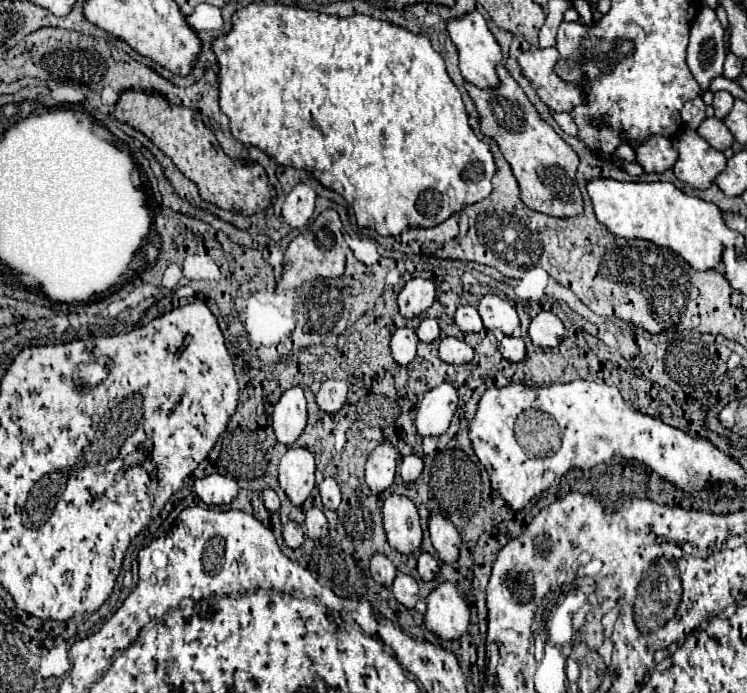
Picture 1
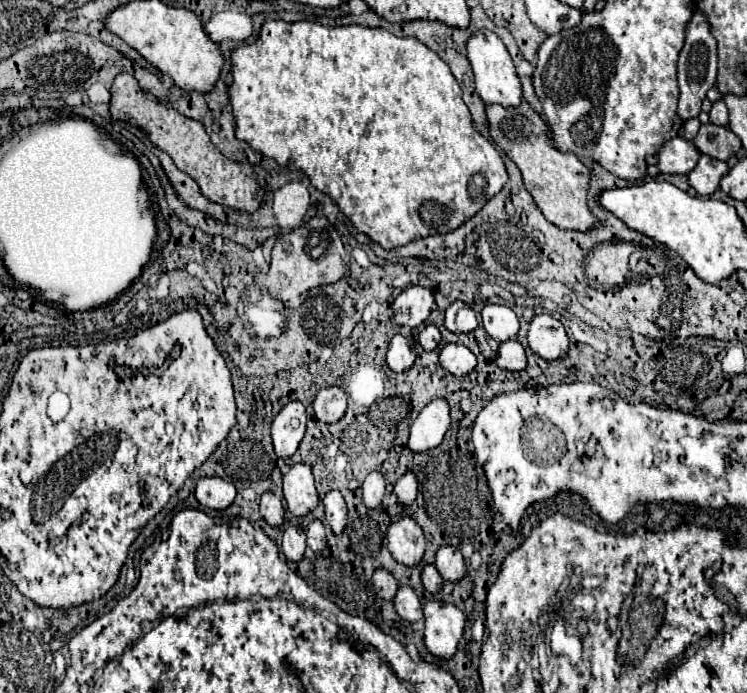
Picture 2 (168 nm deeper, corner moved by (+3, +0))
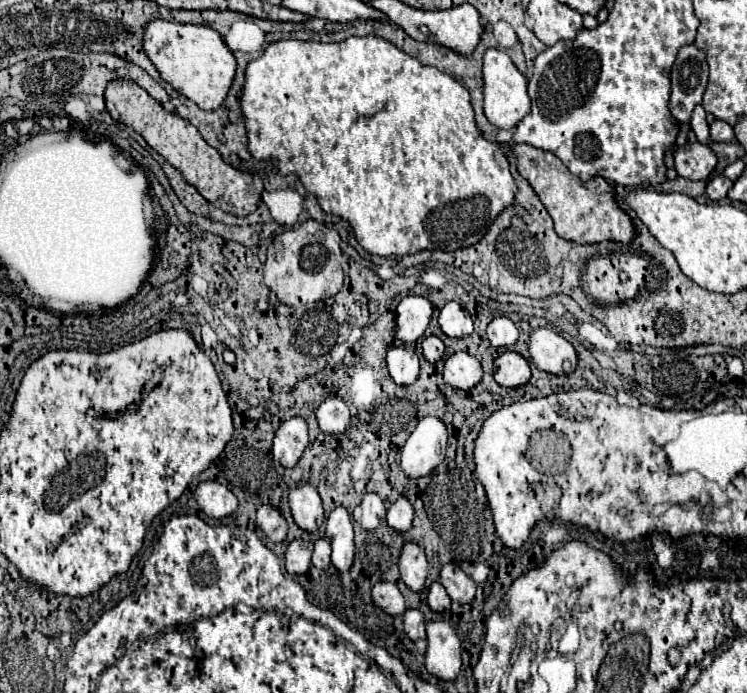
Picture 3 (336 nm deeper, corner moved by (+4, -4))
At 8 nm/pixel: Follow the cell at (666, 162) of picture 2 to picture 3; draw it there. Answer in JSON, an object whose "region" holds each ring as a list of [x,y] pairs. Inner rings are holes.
{"region":[[[686,143],[684,147],[676,149],[674,163],[680,177],[700,181],[700,179],[708,179],[714,173],[718,165],[718,157],[710,149],[710,145]]]}

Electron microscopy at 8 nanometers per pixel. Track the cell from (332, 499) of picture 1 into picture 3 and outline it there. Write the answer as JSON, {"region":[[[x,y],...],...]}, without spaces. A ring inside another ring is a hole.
{"region":[[[336,507],[326,521],[326,535],[332,543],[332,565],[348,571],[354,563],[354,531],[352,519],[344,507]]]}

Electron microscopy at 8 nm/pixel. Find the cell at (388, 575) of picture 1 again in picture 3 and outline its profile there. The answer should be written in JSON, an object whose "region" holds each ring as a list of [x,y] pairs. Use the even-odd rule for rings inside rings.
{"region":[[[376,583],[372,589],[374,603],[384,609],[388,615],[402,615],[406,611],[404,597],[394,583]]]}

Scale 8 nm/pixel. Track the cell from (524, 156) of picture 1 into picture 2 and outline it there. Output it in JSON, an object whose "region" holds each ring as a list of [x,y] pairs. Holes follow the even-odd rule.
{"region":[[[525,99],[521,105],[509,109],[503,105],[487,105],[485,113],[491,139],[521,169],[523,183],[533,195],[535,205],[541,209],[541,213],[559,229],[587,231],[595,227],[597,219],[587,207],[587,185],[591,173],[573,153],[563,153],[549,143],[551,133],[541,115],[535,113]]]}

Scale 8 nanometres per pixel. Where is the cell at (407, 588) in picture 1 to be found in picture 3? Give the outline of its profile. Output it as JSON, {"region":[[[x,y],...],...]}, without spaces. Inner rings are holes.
{"region":[[[406,609],[402,619],[404,619],[404,631],[412,641],[426,639],[426,621],[418,609]]]}

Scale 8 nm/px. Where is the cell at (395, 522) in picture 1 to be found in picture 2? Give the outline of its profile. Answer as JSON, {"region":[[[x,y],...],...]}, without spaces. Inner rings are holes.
{"region":[[[401,515],[387,529],[387,547],[391,555],[407,567],[417,565],[421,561],[425,553],[425,543],[427,539],[423,535],[423,529],[413,517]]]}

